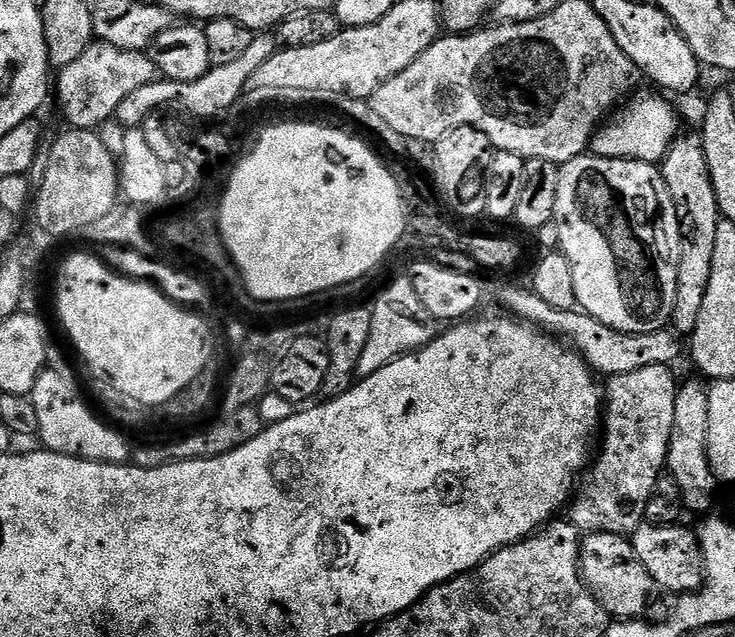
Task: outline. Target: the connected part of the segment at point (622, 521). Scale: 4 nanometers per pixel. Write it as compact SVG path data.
M658 364L607 377L606 399L602 404L602 439L570 504L570 519L581 533L631 534L645 523L646 506L665 471L670 430L674 430L678 379L672 371L669 365Z

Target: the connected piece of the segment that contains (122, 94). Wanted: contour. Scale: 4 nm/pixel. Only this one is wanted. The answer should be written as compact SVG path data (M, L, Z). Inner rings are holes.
M94 42L86 50L86 54L81 54L70 62L70 66L59 69L57 78L54 80L54 100L60 103L60 112L69 120L72 128L86 128L89 130L99 129L101 124L109 123L115 117L116 111L122 105L122 100L129 97L134 90L140 86L146 86L155 81L158 76L158 69L154 62L148 57L147 51L122 50L118 46L101 44Z

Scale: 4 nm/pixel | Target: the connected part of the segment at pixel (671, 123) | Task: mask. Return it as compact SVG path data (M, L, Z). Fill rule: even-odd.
M655 91L652 92L644 92L641 96L633 95L597 131L590 145L591 155L618 158L619 160L644 160L648 164L656 164L663 161L669 146L671 146L672 141L678 135L676 112L663 100L663 98L665 99L663 95L657 94ZM655 94L661 97L655 96Z

